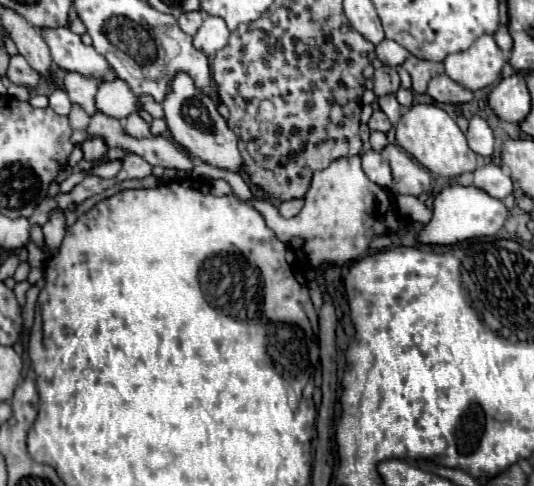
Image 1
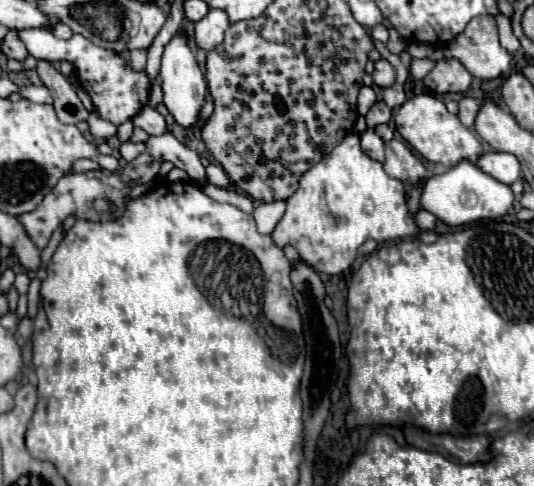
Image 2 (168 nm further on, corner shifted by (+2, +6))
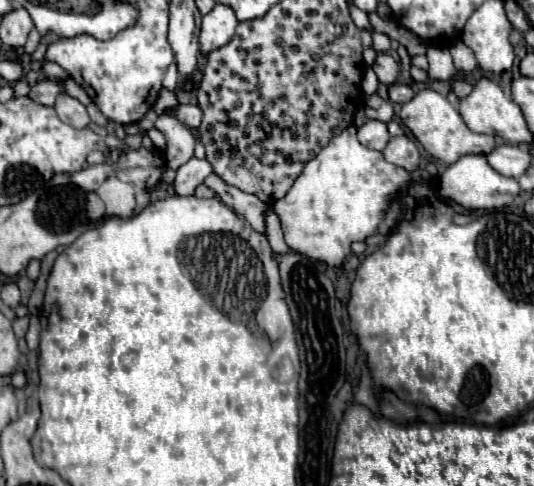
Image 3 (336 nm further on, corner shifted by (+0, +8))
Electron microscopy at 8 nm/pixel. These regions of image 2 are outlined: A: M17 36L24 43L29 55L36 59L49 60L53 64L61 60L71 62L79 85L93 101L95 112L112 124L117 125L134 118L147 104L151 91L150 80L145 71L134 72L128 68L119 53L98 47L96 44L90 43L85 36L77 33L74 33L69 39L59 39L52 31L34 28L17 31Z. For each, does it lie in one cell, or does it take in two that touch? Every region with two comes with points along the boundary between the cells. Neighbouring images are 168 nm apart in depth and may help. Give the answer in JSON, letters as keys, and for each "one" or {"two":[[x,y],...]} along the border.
{"A":"one"}

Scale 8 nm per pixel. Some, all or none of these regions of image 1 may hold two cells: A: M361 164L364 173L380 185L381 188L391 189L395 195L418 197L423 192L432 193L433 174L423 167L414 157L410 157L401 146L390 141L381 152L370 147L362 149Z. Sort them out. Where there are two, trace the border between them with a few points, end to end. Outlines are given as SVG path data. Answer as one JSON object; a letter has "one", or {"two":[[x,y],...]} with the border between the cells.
{"A":{"two":[[381,152],[380,154],[388,162],[390,168],[391,189]]}}

